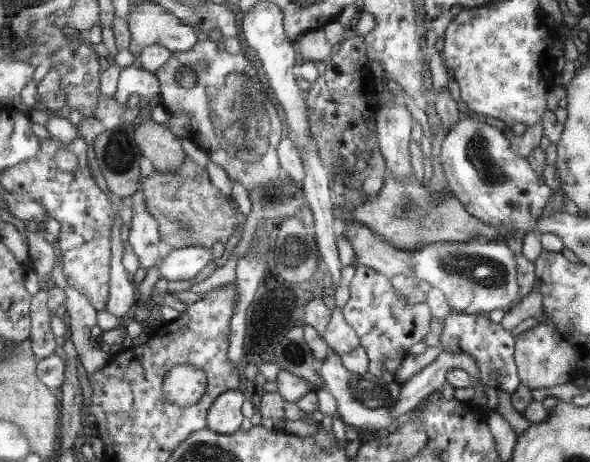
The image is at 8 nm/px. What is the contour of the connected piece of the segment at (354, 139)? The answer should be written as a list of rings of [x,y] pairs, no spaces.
[[[352,36],[344,39],[336,51],[325,59],[325,74],[318,77],[312,85],[306,105],[308,105],[308,121],[312,137],[318,145],[318,153],[330,175],[334,175],[336,188],[347,187],[353,191],[363,191],[366,200],[378,198],[388,179],[387,160],[379,148],[377,113],[380,101],[376,92],[375,74],[371,71],[367,58],[366,39]]]

